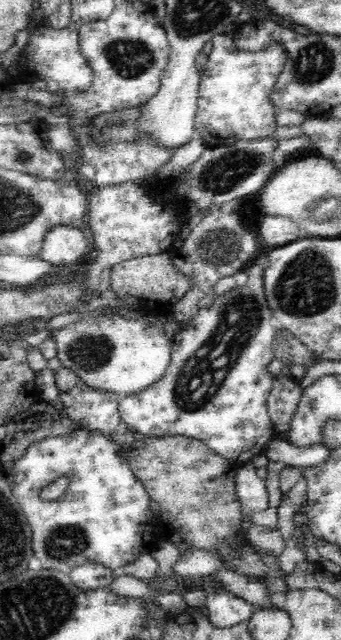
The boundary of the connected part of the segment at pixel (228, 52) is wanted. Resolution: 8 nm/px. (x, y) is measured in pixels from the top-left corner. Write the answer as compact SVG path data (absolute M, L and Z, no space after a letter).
M224 32L215 35L212 43L207 64L199 70L192 138L202 140L207 147L273 135L277 129L277 106L271 95L290 63L287 45L281 39L272 38L260 48L239 49L234 37Z

